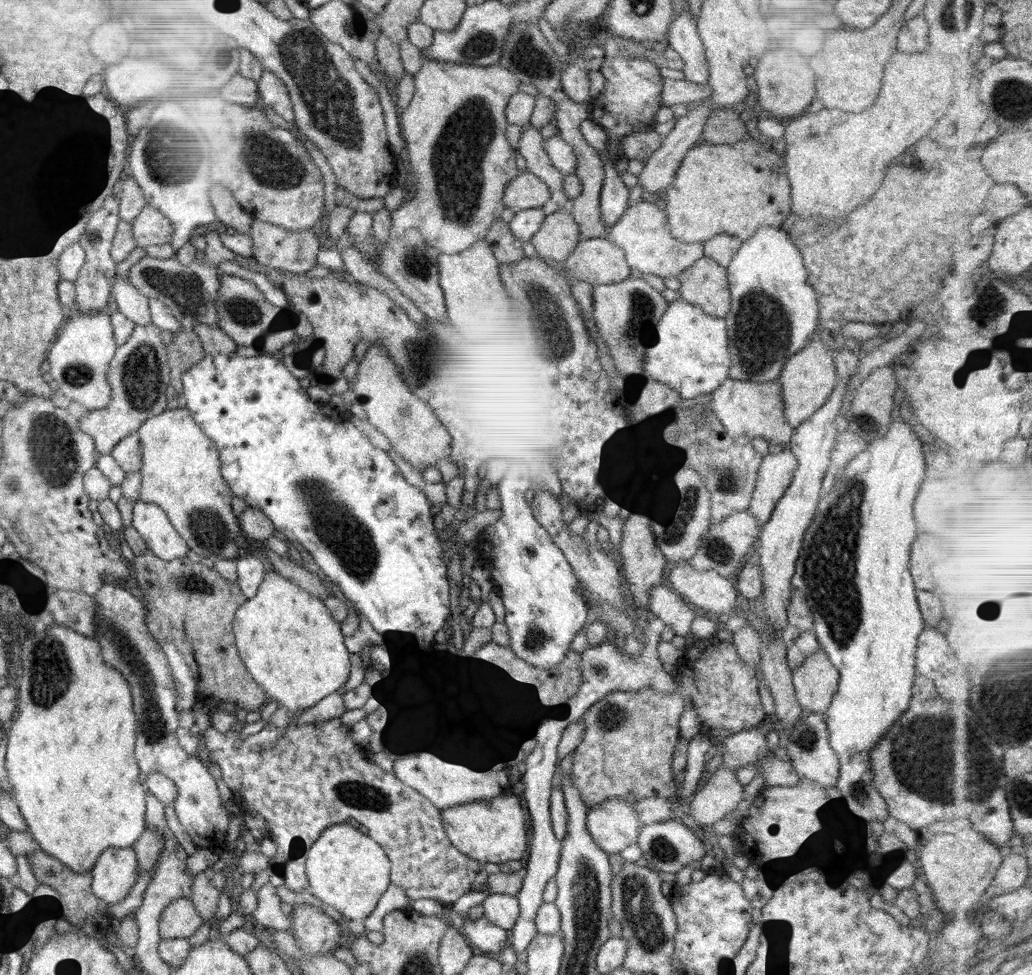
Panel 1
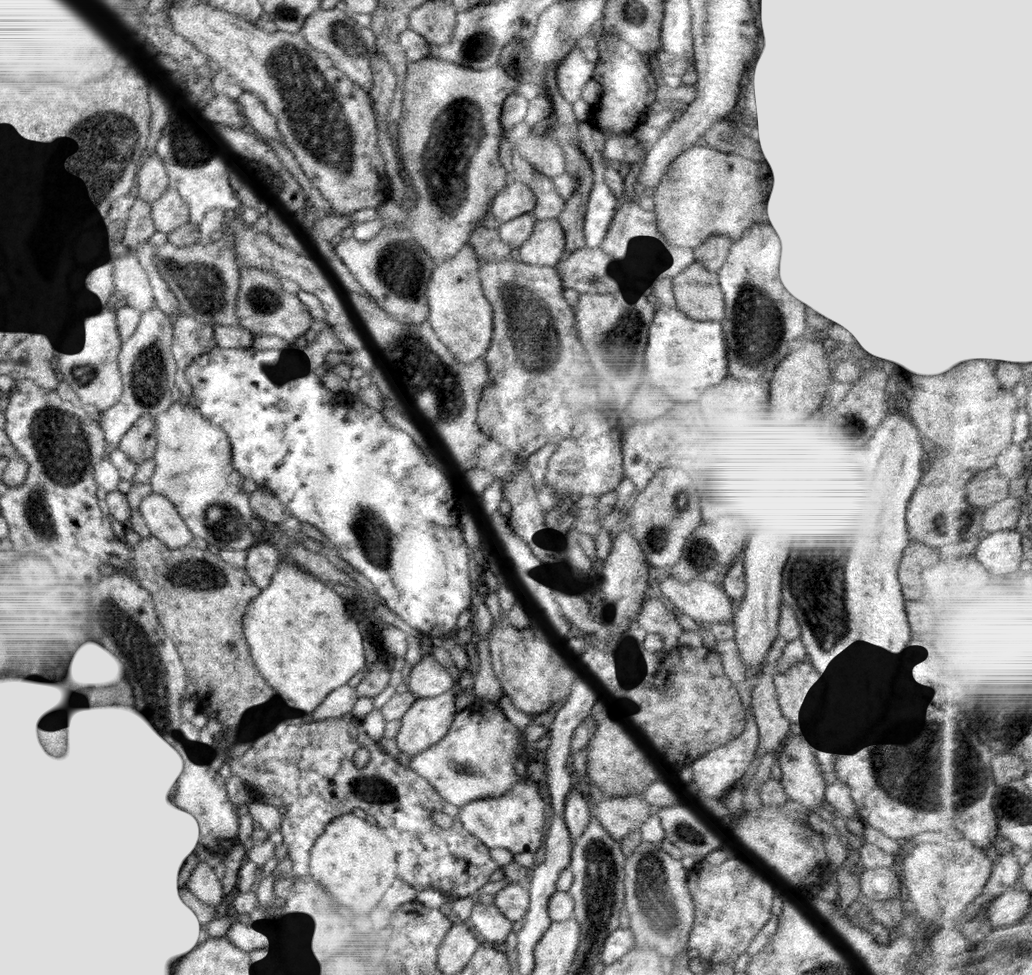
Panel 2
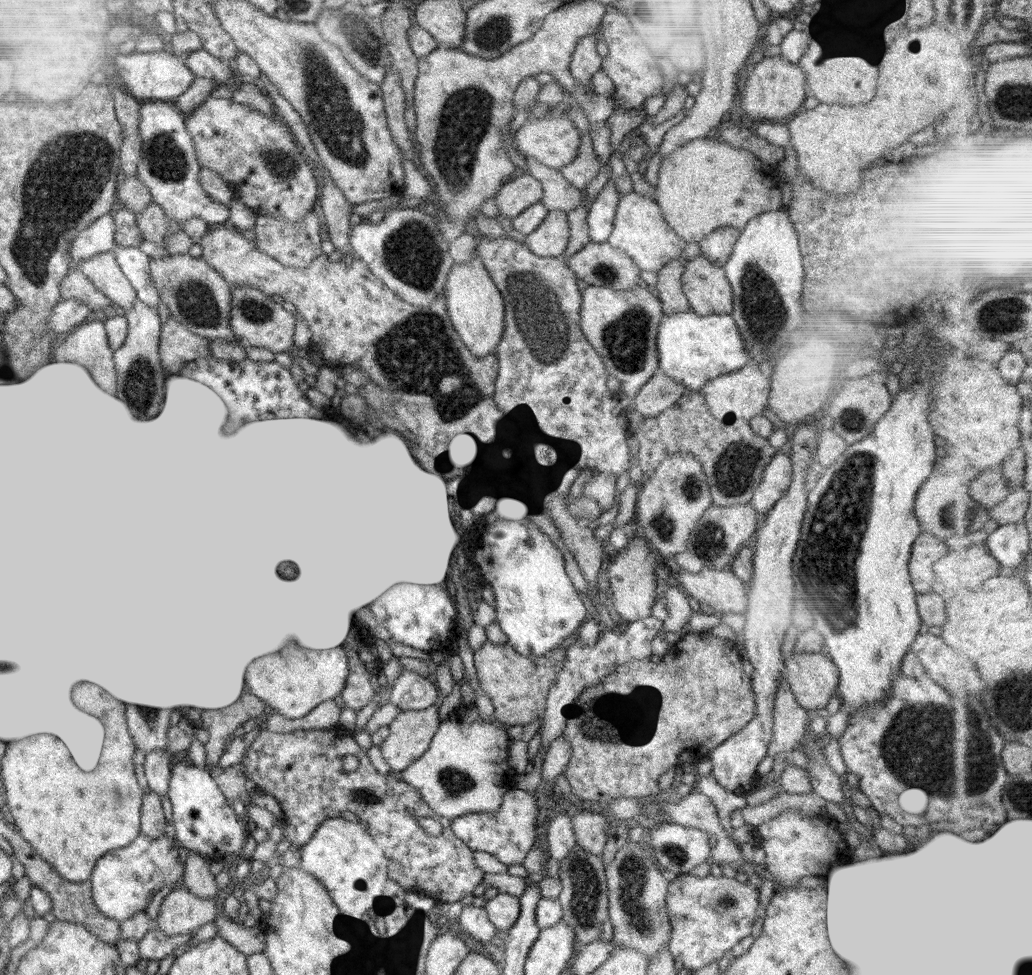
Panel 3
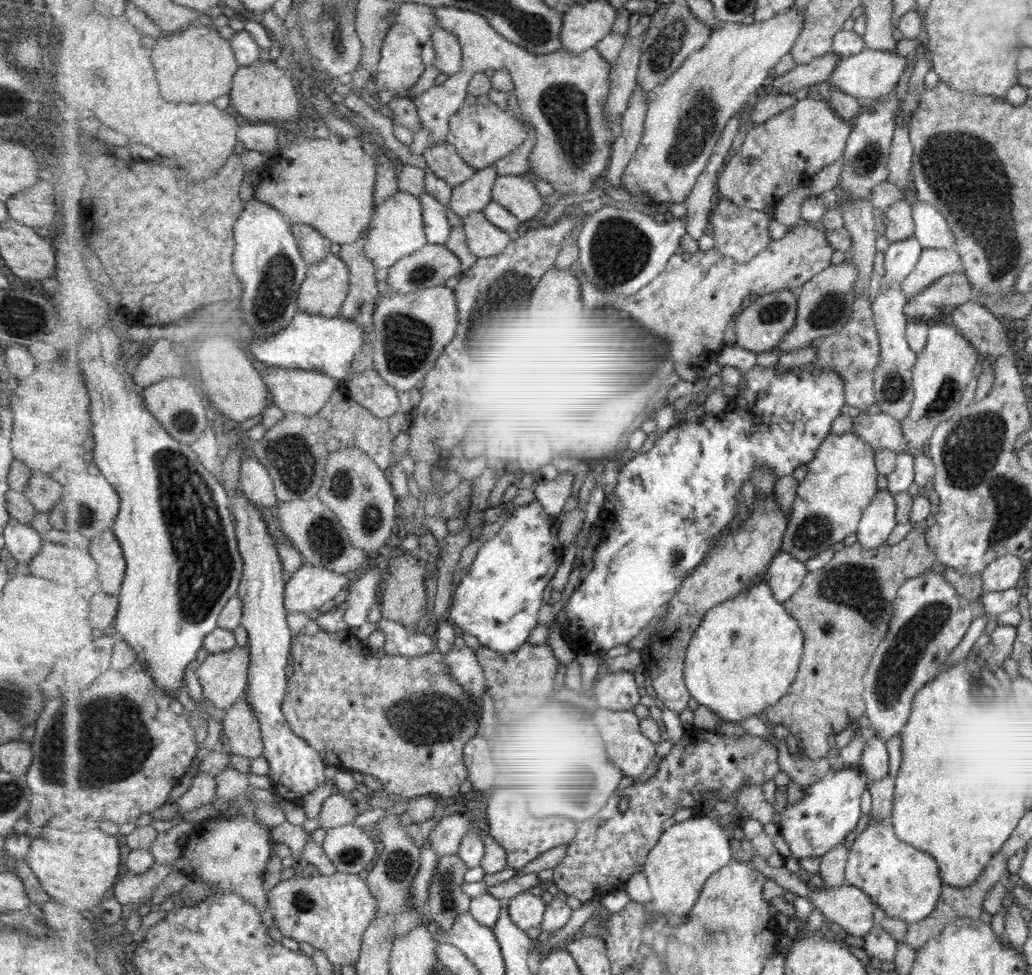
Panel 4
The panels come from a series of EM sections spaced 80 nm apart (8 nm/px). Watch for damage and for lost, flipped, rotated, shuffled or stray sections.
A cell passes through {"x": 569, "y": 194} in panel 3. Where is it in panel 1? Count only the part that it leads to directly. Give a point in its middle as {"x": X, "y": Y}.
{"x": 531, "y": 145}

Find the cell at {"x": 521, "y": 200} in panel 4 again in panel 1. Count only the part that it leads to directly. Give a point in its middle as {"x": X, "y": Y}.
{"x": 524, "y": 193}

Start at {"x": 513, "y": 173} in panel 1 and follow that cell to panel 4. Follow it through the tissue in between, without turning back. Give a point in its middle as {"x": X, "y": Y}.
{"x": 562, "y": 95}

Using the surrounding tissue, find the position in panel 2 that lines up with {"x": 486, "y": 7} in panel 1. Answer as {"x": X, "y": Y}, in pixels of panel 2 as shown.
{"x": 479, "y": 13}

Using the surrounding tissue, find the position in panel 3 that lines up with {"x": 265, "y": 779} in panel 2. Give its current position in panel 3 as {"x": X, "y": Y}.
{"x": 259, "y": 784}

